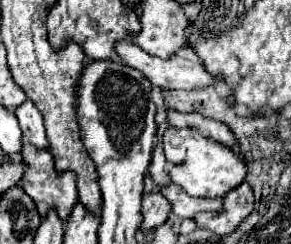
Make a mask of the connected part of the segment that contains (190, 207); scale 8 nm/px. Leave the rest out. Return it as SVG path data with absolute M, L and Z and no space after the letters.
M173 185L161 187L161 193L171 203L171 211L181 219L193 217L199 211L219 211L219 207L221 207L221 199L191 197L191 195L185 195L185 191L179 191L179 187L173 187Z

